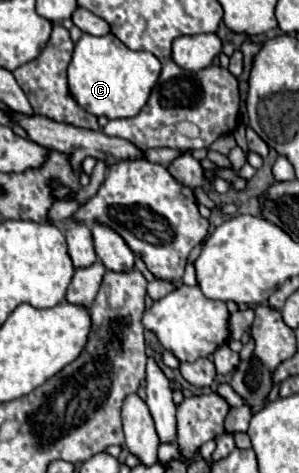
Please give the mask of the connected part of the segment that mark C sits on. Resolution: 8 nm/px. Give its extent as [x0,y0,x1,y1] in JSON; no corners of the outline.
[68,34,160,118]

